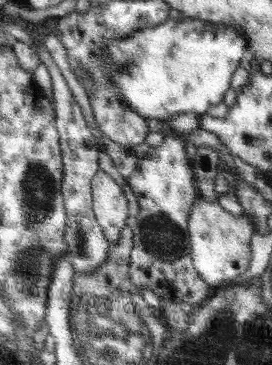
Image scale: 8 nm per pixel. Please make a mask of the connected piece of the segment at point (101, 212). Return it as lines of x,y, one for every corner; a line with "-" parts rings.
101,168
92,178
90,185
96,222
103,230
103,235
108,239
110,246
118,247
121,231
130,224
126,194

